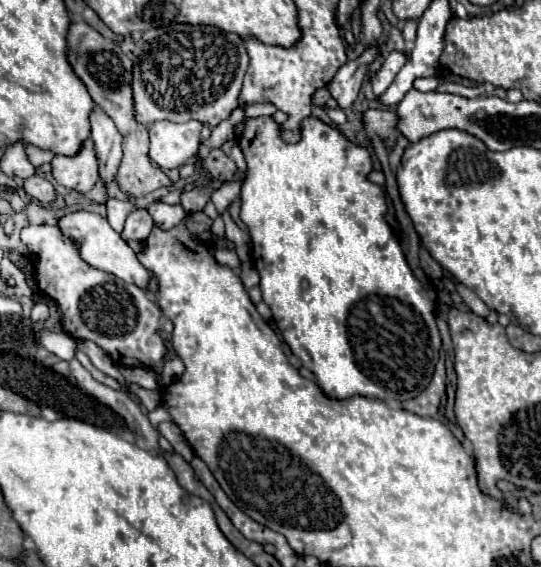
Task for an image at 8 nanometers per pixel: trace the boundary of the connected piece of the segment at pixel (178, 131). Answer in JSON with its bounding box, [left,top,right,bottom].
[148,121,200,171]

